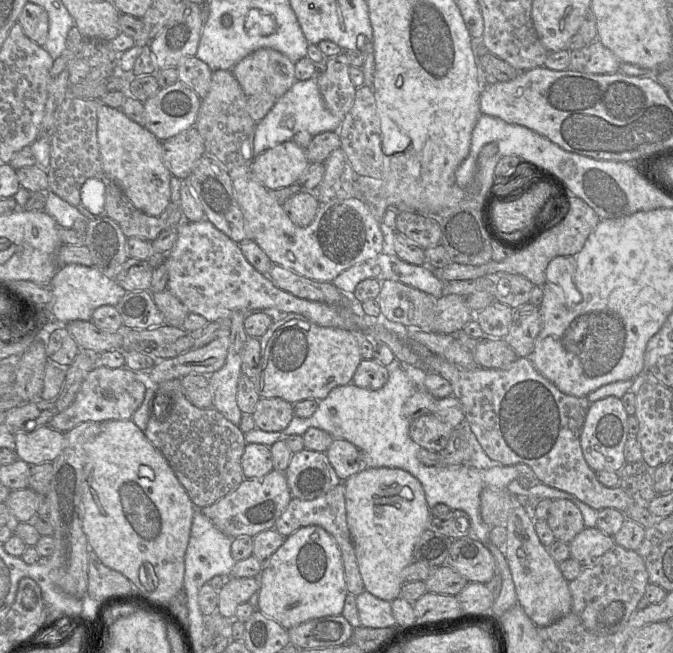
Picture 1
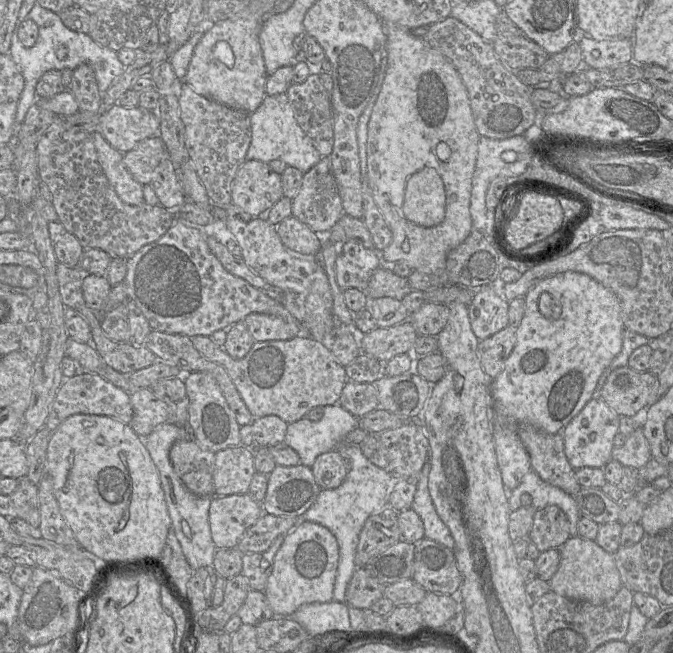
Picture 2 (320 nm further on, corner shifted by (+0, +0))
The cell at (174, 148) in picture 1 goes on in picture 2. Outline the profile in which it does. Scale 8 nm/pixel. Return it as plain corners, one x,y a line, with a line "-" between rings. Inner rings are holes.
159,135
144,139
123,156
127,170
143,186
150,184
154,170
165,158
168,150

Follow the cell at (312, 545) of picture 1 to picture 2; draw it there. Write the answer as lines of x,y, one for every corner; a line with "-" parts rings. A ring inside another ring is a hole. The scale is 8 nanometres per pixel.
299,521
274,557
264,593
275,616
291,616
300,606
333,601
333,590
338,569
339,548
334,535
324,526

